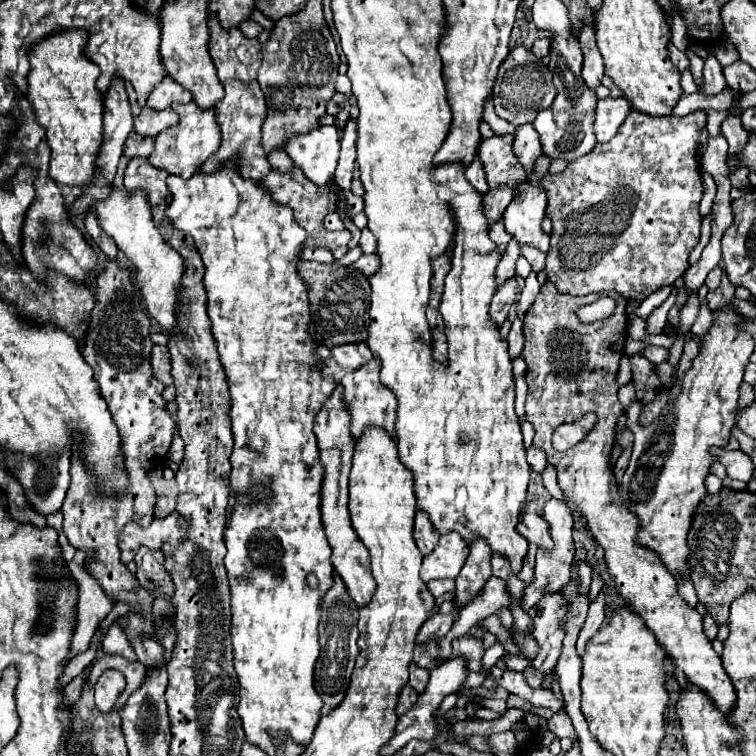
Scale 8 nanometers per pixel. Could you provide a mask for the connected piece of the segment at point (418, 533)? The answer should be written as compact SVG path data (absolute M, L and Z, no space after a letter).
M419 510L415 514L415 532L413 532L413 536L415 536L415 544L417 544L417 548L421 550L423 556L431 554L433 548L437 546L439 538L441 538L439 530L435 530L435 526L431 524L429 516L423 510Z

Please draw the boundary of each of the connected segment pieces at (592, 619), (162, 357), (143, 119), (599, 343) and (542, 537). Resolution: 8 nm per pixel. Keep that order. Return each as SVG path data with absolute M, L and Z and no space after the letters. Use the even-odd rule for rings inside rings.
M602 589L595 601L591 602L589 605L587 618L583 628L579 632L576 643L576 650L580 657L584 654L589 639L596 634L605 620L605 597L605 591Z
M153 346L153 352L151 352L151 366L153 366L153 374L165 384L173 384L173 378L171 378L171 358L169 358L169 348L167 346Z
M125 82L127 94L129 94L129 102L133 108L133 118L135 118L135 132L143 134L143 136L157 136L161 130L165 130L167 126L175 126L179 122L175 110L165 108L165 110L153 110L149 106L139 106L137 98L135 98L135 90L133 86L129 86L129 82Z
M545 280L535 302L523 314L525 344L521 354L527 362L529 384L525 420L535 428L533 446L545 450L549 464L557 472L559 488L581 510L591 536L605 550L605 562L611 578L615 580L617 592L629 602L631 610L645 620L647 628L675 660L677 670L683 672L689 682L705 690L715 706L727 714L735 702L735 690L721 666L719 654L713 650L703 632L703 618L679 596L677 582L659 554L637 542L639 518L621 500L621 490L611 464L611 450L617 442L617 422L623 414L617 398L617 372L627 340L627 298L617 294L617 310L613 316L593 324L583 324L577 318L577 310L583 304L595 302L599 296L601 294L561 294L553 282ZM589 412L595 412L597 416L593 430L567 452L555 452L551 446L553 428L565 422L577 422Z
M531 500L525 504L525 510L521 514L521 522L517 526L519 534L525 536L529 542L535 542L537 546L551 548L551 536L549 536L549 522L539 512L539 502Z

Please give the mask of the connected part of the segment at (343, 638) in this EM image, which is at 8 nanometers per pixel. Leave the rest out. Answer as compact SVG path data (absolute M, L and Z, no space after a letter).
M335 574L333 588L329 588L329 592L325 594L325 598L321 602L321 622L319 622L321 654L319 654L319 660L317 660L317 666L315 666L315 688L325 702L321 714L327 714L327 710L333 710L343 700L343 694L347 692L347 682L351 678L355 658L359 654L359 648L357 648L357 636L359 636L357 618L359 618L357 604L351 602L343 582L339 582L339 576Z

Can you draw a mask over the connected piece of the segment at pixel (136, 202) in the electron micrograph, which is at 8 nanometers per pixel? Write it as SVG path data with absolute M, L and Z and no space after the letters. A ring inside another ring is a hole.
M111 188L107 198L97 200L89 206L89 212L97 216L97 222L103 232L107 232L115 240L117 248L133 266L135 284L139 286L147 314L157 320L163 334L173 336L177 328L177 306L181 304L185 260L171 244L163 240L163 236L155 228L147 190L129 192L125 188Z

